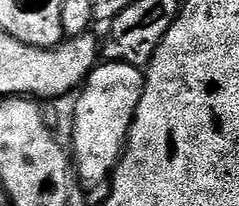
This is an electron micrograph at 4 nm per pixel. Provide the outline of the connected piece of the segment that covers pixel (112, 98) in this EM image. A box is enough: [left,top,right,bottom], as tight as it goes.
[70,61,145,186]

